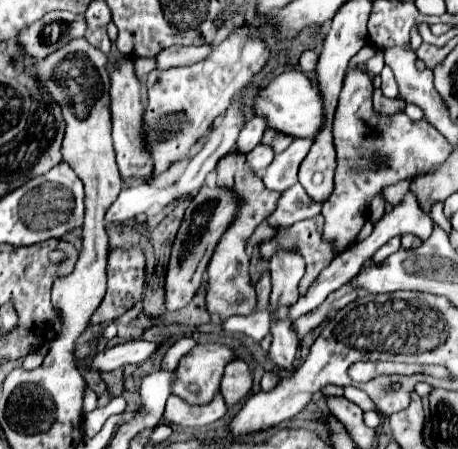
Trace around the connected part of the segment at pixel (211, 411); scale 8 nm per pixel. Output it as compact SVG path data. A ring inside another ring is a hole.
M220 393L212 399L212 403L202 405L202 407L186 405L182 399L170 397L166 403L164 419L168 423L182 425L182 427L202 427L202 425L218 421L220 417L224 417L224 413L226 413L226 403Z

